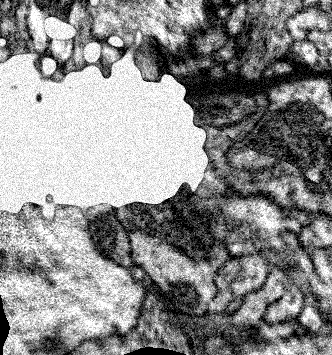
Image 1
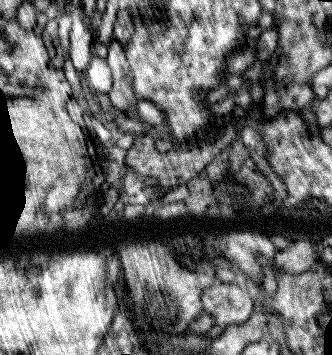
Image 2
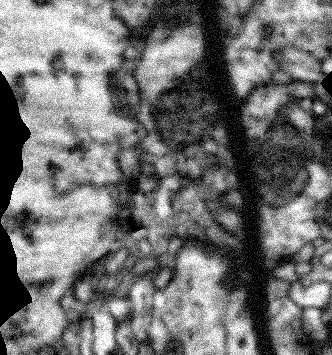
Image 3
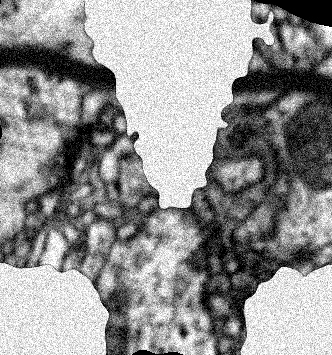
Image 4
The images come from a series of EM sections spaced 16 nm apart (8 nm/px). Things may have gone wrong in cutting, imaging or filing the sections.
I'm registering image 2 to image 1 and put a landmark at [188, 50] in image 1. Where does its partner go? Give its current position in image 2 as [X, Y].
[219, 74]

